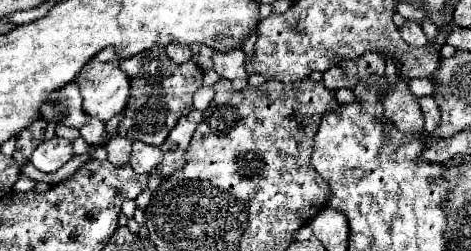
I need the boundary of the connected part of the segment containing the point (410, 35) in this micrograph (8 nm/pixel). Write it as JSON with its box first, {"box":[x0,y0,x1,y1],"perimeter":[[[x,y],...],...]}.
{"box":[401,23,427,47],"perimeter":[[[409,23],[407,27],[403,27],[401,29],[401,37],[411,47],[425,47],[427,45],[427,37],[425,37],[425,33],[423,33],[419,23]]]}

